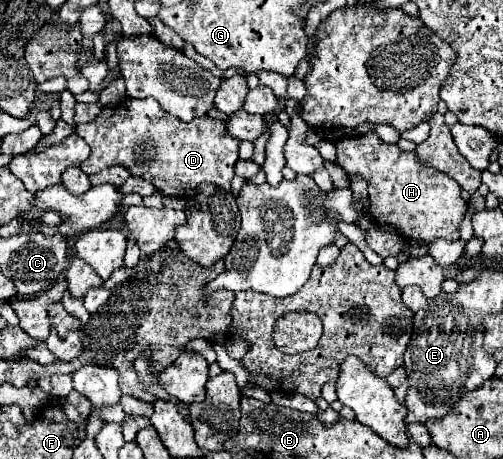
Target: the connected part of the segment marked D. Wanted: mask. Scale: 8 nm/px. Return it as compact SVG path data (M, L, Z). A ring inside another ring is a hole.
M122 99L118 107L104 107L98 119L76 125L76 133L90 145L90 157L80 165L86 175L104 167L126 165L134 177L150 181L170 197L192 197L202 183L230 191L234 165L238 161L238 139L226 135L226 123L208 115L182 123L166 113L156 99Z

